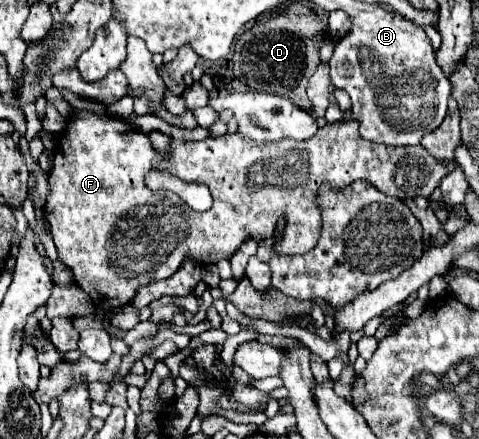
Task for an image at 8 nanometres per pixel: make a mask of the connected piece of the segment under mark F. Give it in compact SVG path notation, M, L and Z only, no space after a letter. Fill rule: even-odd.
M74 109L70 121L68 121L68 127L66 131L62 133L60 145L56 147L54 151L54 159L52 159L52 171L48 173L48 199L46 199L46 205L44 205L44 213L46 213L46 219L50 223L50 229L52 229L52 235L54 235L54 243L56 243L56 249L58 249L58 259L72 271L74 275L74 283L84 289L90 299L94 303L106 303L112 299L112 305L106 303L108 309L114 309L114 307L124 307L128 305L136 291L150 283L150 281L160 281L160 279L168 279L176 273L176 269L182 265L182 261L186 259L192 259L196 263L218 263L220 259L232 259L232 255L242 247L242 243L246 243L248 239L252 241L264 241L264 239L270 239L272 237L272 231L276 227L276 221L278 221L278 215L283 216L287 220L287 225L284 229L282 241L274 243L274 249L281 255L294 255L304 254L310 249L314 249L314 245L318 243L318 235L320 235L320 227L322 227L322 215L318 211L318 205L314 203L314 195L318 193L318 187L322 183L330 183L334 189L340 189L340 187L346 187L350 183L354 183L356 179L364 179L368 181L370 185L374 185L380 193L384 195L390 195L390 197L398 197L398 199L404 199L404 197L430 197L432 191L440 185L440 181L456 167L456 161L438 161L434 159L422 145L414 145L414 147L386 147L386 145L380 145L380 143L370 143L366 139L362 139L358 135L358 125L354 121L338 121L338 123L332 123L332 125L326 125L322 129L318 129L318 133L306 141L296 141L296 139L280 139L280 141L268 141L268 143L254 143L250 141L248 137L242 137L238 133L230 135L222 135L222 137L206 137L204 141L180 141L180 139L170 139L170 153L168 155L160 155L150 139L142 133L136 133L136 131L128 131L126 129L126 121L120 121L120 119L114 119L114 117L100 117L92 111L86 111L86 109ZM150 169L166 169L170 173L184 173L184 181L200 181L202 185L206 185L214 197L214 205L210 211L206 213L198 213L194 209L190 209L176 193L172 191L152 191L144 185L144 175L146 171Z

